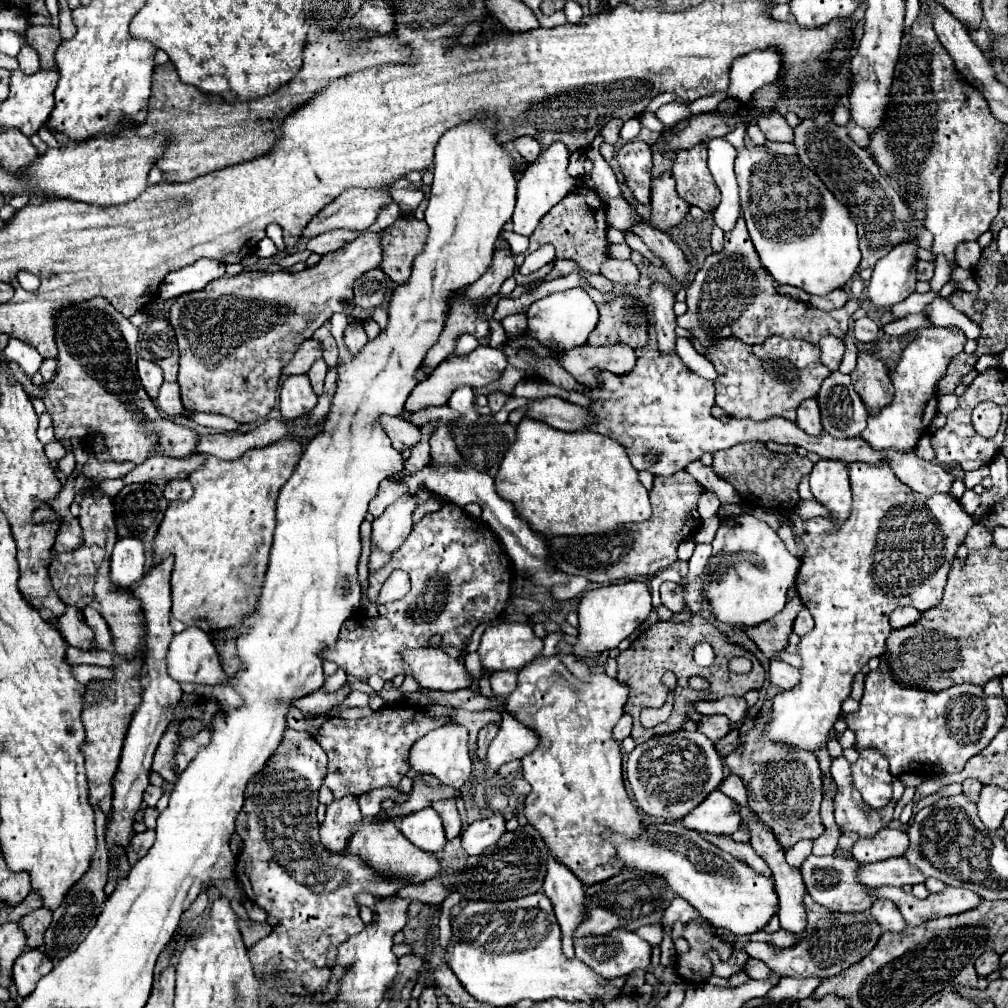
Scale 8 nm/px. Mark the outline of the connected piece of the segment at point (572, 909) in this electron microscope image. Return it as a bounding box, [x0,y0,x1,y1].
[544,856,586,958]

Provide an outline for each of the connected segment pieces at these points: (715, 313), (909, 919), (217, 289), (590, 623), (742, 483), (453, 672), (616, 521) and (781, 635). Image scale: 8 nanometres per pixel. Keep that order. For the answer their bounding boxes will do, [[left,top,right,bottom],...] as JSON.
[[678,216,860,348],[870,886,982,924],[170,234,382,422],[572,582,650,660],[714,442,812,508],[404,648,472,692],[496,418,650,536],[746,598,804,660]]

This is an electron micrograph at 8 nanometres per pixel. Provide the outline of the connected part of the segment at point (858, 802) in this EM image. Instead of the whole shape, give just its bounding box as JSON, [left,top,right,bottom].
[830,754,894,838]

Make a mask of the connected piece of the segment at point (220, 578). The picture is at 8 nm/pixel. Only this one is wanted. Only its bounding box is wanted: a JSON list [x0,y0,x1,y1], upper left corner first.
[154,440,302,634]

